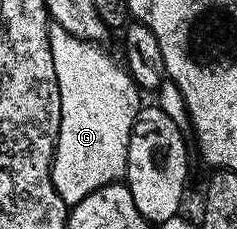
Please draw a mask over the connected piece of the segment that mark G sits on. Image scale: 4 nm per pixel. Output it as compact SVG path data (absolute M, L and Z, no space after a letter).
M53 25L49 29L49 44L61 102L53 184L65 204L72 205L103 185L124 180L131 129L137 122L143 95L124 66L96 42L80 39Z

